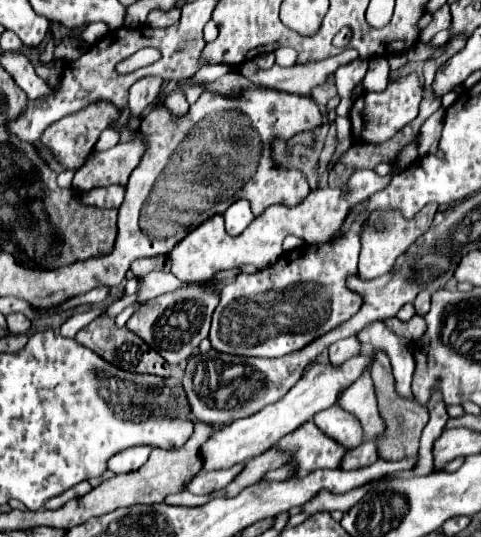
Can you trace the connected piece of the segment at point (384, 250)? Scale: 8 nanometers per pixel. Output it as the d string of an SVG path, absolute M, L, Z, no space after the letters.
M427 204L417 216L411 220L403 220L399 212L375 212L367 224L363 224L363 240L361 240L361 254L359 254L359 278L371 280L375 276L383 276L383 272L391 270L397 256L401 256L429 226L437 212L437 204Z

